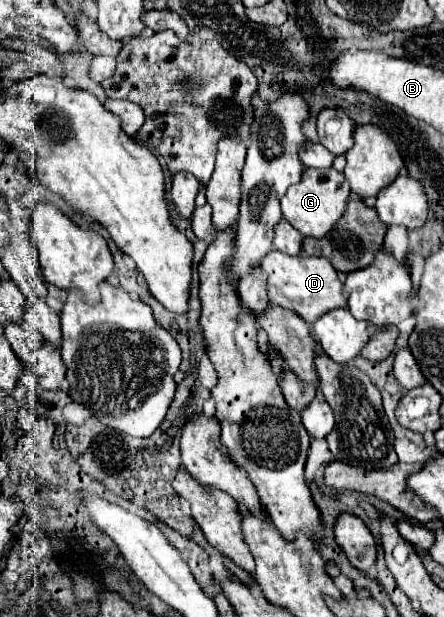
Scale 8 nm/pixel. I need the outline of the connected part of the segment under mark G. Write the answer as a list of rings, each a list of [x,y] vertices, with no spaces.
[[[334,167],[328,169],[304,169],[300,183],[292,185],[282,197],[282,213],[288,223],[292,223],[304,237],[324,237],[332,225],[342,217],[350,195],[350,185],[344,173]]]

